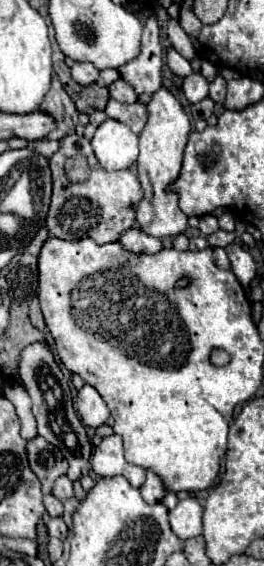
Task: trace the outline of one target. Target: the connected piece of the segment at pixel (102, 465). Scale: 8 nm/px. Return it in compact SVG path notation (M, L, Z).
M117 434L103 438L91 456L91 468L99 476L125 476L131 486L139 488L145 482L145 470L129 464L123 458L123 442Z

